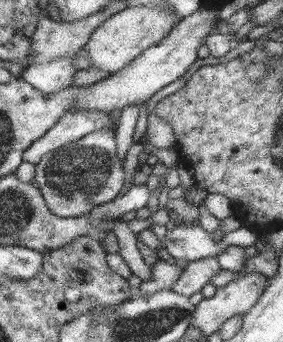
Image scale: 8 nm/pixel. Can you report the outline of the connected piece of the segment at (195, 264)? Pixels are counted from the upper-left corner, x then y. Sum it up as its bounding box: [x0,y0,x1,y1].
[172,257,221,297]

